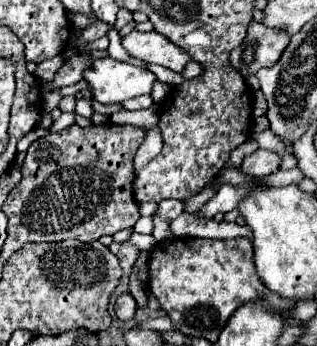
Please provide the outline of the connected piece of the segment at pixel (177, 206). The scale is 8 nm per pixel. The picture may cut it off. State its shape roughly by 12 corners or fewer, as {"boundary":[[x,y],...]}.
{"boundary":[[162,200],[156,214],[178,218],[184,200]]}

